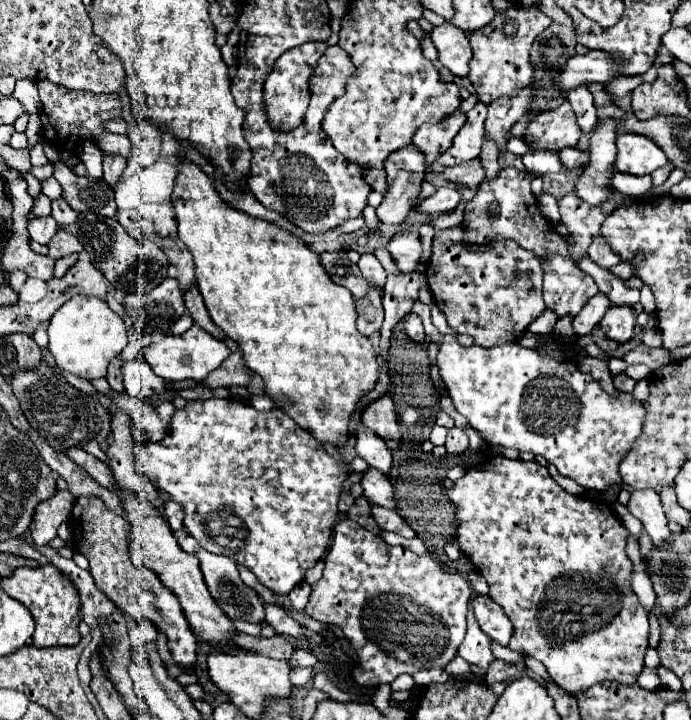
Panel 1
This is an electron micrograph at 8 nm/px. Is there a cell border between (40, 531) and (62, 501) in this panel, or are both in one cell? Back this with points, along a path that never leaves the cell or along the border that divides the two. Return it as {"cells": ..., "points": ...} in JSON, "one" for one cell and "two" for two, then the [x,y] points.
{"cells":"one","points":[[51,516]]}

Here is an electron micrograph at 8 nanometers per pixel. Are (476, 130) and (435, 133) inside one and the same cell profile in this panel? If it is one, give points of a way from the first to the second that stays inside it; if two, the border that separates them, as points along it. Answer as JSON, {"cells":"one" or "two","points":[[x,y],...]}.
{"cells":"two","points":[[435,162],[438,156],[451,147],[455,136],[463,127],[463,124],[466,124],[468,120],[466,114]]}

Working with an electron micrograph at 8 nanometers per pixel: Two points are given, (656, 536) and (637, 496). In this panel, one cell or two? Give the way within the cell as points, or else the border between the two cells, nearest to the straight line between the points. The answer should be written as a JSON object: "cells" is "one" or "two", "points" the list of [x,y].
{"cells":"one","points":[[651,516]]}

